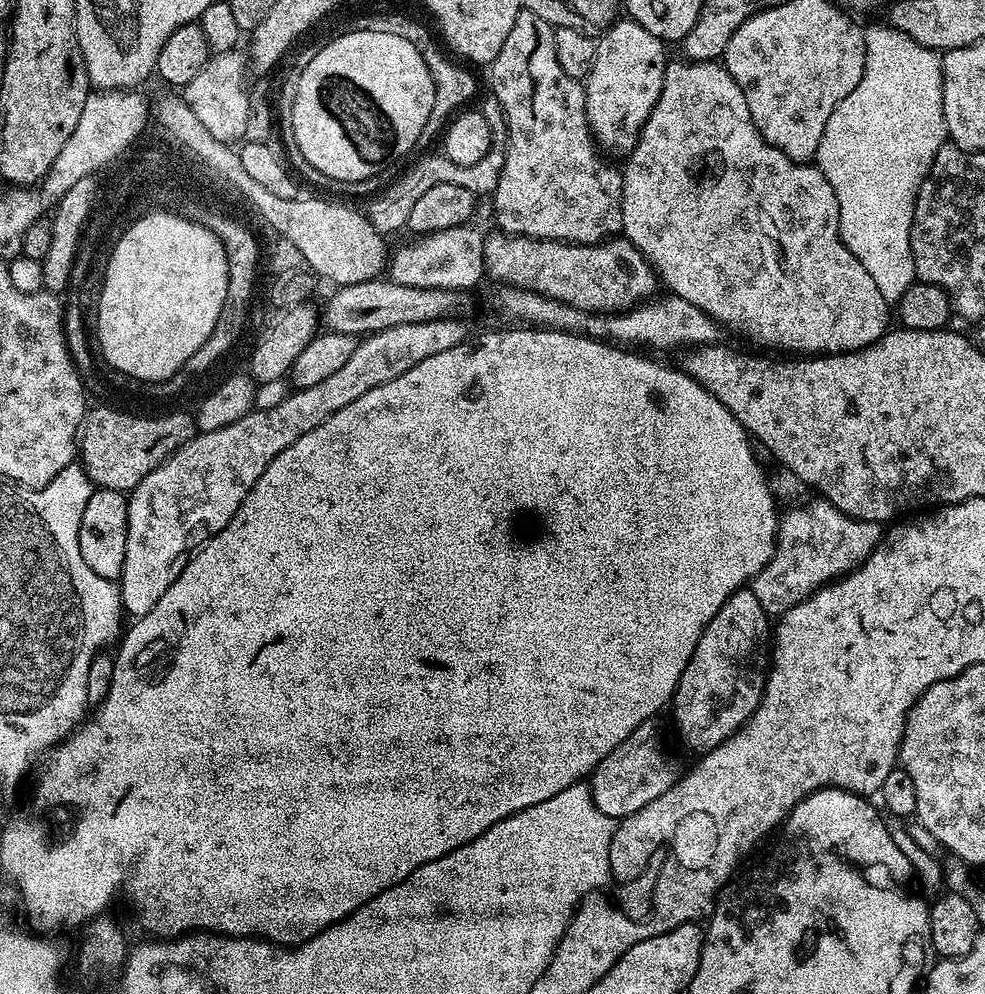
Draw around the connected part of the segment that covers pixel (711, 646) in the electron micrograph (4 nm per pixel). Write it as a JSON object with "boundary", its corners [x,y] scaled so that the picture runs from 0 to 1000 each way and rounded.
{"boundary":[[[756,590],[751,592],[744,600],[737,602],[737,606],[733,610],[733,614],[729,614],[729,618],[725,618],[725,622],[721,622],[721,626],[715,632],[715,637],[709,642],[709,650],[705,654],[705,658],[701,662],[701,666],[696,670],[696,674],[692,678],[692,682],[686,691],[686,697],[682,699],[680,705],[680,717],[682,716],[682,724],[686,727],[686,734],[690,738],[691,744],[698,751],[699,755],[707,757],[706,759],[714,759],[725,755],[733,746],[737,746],[747,737],[755,728],[763,721],[765,714],[772,709],[775,701],[777,683],[782,671],[782,621],[779,616],[774,614],[774,606],[770,606],[770,602],[763,597],[762,591]]]}

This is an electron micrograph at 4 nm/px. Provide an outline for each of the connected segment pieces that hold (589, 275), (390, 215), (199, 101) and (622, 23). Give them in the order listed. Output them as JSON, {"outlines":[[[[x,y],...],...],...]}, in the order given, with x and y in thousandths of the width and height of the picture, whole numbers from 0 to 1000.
{"outlines":[[[[507,231],[501,234],[491,239],[491,273],[496,283],[505,282],[505,287],[532,290],[575,308],[606,316],[639,314],[667,297],[666,273],[636,240],[618,239],[607,245],[570,245],[568,241],[517,237]]],[[[499,145],[493,159],[481,163],[481,167],[465,167],[463,163],[457,163],[457,159],[453,159],[450,155],[443,155],[443,157],[435,157],[439,155],[427,156],[430,158],[403,185],[396,186],[391,191],[390,197],[384,198],[374,211],[372,210],[372,218],[387,235],[402,233],[405,229],[409,230],[416,219],[416,211],[419,209],[420,203],[424,203],[424,199],[428,199],[428,195],[432,195],[432,191],[437,191],[437,187],[445,187],[446,185],[465,187],[469,183],[479,183],[475,181],[502,183],[510,175],[513,152],[514,150],[510,147]]],[[[237,50],[214,55],[209,66],[185,91],[188,102],[193,105],[197,116],[201,118],[209,131],[212,131],[214,137],[231,146],[243,144],[241,142],[249,138],[253,121],[252,91],[248,85],[250,60],[246,54],[245,57],[242,53],[243,51]]],[[[641,18],[626,19],[621,27],[605,40],[601,69],[592,81],[595,119],[601,131],[602,142],[618,158],[634,159],[644,151],[654,124],[660,119],[668,103],[668,95],[672,95],[676,63],[674,48],[675,41],[660,34],[660,30],[656,30]]]]}

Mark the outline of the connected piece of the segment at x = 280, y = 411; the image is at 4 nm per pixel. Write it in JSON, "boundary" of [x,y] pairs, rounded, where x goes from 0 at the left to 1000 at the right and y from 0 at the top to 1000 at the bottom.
{"boundary":[[[470,321],[409,326],[377,335],[362,345],[359,356],[355,356],[355,361],[347,367],[347,372],[335,376],[335,380],[327,380],[323,388],[297,393],[275,412],[257,412],[236,428],[225,429],[216,435],[204,434],[188,445],[176,459],[161,467],[155,475],[148,477],[148,481],[144,481],[144,485],[140,485],[140,489],[130,499],[128,565],[120,585],[125,615],[129,619],[131,616],[134,622],[152,618],[152,614],[160,610],[160,602],[164,602],[164,598],[169,598],[171,591],[181,582],[197,556],[220,539],[234,525],[234,521],[238,521],[242,509],[246,509],[250,497],[254,497],[258,485],[266,481],[270,469],[274,469],[274,465],[278,465],[278,461],[282,461],[286,453],[303,445],[307,437],[319,433],[319,429],[327,429],[327,425],[331,425],[335,416],[343,416],[347,408],[355,408],[355,404],[359,404],[359,400],[368,400],[372,392],[380,392],[380,388],[400,384],[404,376],[412,376],[416,368],[424,368],[428,360],[449,356],[449,352],[457,352],[472,345],[471,326],[467,322]]]}

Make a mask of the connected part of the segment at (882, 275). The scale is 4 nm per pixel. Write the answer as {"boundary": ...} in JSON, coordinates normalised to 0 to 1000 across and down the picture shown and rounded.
{"boundary":[[[908,27],[880,29],[877,37],[877,73],[875,82],[851,103],[826,162],[827,168],[847,187],[851,199],[853,242],[879,268],[879,276],[887,280],[887,288],[899,304],[912,304],[931,281],[924,231],[930,206],[930,196],[942,178],[944,167],[952,151],[960,144],[958,108],[956,107],[956,78],[958,65],[953,51],[928,42]]]}

